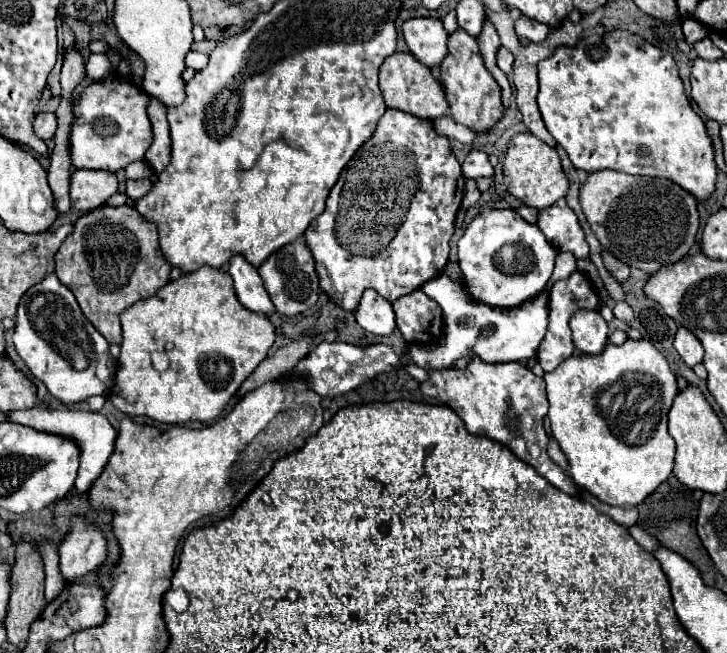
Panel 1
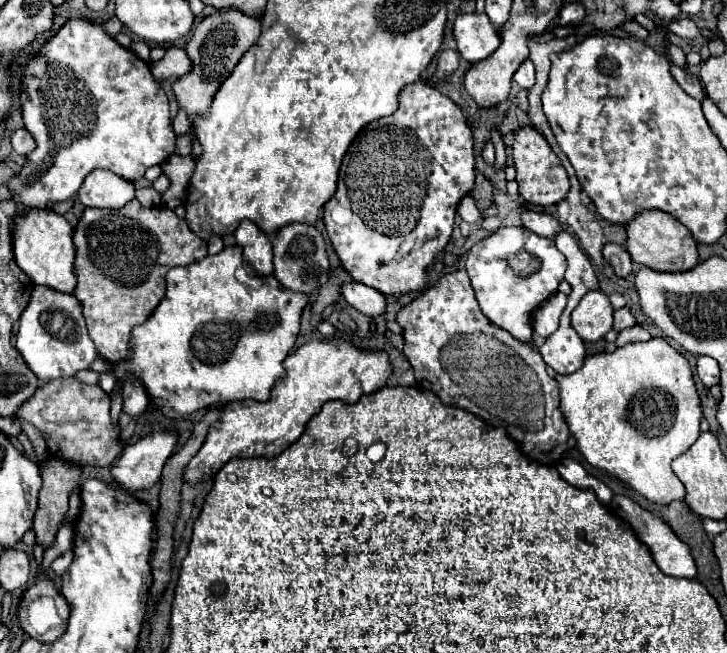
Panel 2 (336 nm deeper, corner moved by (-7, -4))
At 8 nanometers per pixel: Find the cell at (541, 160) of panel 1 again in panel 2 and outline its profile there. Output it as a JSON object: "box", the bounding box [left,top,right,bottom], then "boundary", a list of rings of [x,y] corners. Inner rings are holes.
{"box":[513,126,569,206],"boundary":[[[525,126],[515,132],[513,162],[515,162],[515,170],[517,170],[519,194],[527,202],[537,204],[537,206],[551,206],[551,204],[561,202],[567,196],[567,192],[569,192],[567,172],[561,166],[561,160],[555,156],[555,152],[549,148],[543,134],[539,134],[535,128]]]}

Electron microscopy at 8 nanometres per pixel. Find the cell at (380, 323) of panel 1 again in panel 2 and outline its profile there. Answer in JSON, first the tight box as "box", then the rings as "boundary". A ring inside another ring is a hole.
{"box":[341,282,387,318],"boundary":[[[349,282],[341,288],[341,294],[349,302],[349,306],[353,306],[355,310],[369,318],[379,318],[385,316],[387,312],[387,298],[379,290],[369,288],[365,284]]]}

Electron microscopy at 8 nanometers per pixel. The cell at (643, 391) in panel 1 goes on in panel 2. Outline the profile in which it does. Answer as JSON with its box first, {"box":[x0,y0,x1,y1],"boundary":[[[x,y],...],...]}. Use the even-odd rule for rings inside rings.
{"box":[555,338,701,504],"boundary":[[[665,338],[627,344],[611,354],[591,354],[577,372],[569,376],[557,374],[555,380],[559,384],[561,414],[565,416],[569,432],[577,440],[577,450],[593,468],[609,472],[653,504],[669,504],[685,498],[685,486],[671,470],[671,462],[699,438],[701,400],[689,362],[669,346]]]}

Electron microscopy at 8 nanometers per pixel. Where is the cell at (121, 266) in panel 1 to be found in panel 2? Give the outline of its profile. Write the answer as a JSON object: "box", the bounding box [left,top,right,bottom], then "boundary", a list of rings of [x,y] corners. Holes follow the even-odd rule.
{"box":[73,200,207,364],"boundary":[[[131,200],[119,210],[109,208],[85,208],[75,234],[73,244],[77,248],[75,256],[75,276],[77,286],[73,296],[83,306],[83,316],[89,328],[89,336],[97,346],[97,352],[111,364],[125,360],[129,354],[129,334],[131,328],[145,322],[147,316],[165,296],[165,274],[173,266],[189,266],[207,256],[207,242],[193,234],[183,218],[179,218],[167,206],[143,208],[137,200]]]}

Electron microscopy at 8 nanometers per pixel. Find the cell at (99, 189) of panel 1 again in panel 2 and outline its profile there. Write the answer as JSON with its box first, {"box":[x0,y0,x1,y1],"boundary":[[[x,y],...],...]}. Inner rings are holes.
{"box":[77,170,135,208],"boundary":[[[95,170],[85,178],[77,196],[89,208],[121,208],[135,198],[135,188],[119,174]]]}

